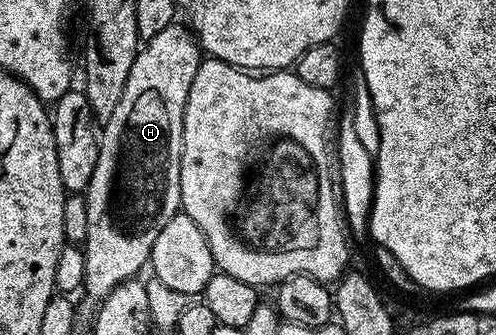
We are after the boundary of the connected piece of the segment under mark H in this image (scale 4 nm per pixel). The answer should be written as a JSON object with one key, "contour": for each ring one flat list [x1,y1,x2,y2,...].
{"contour":[[175,22,168,25,164,30,160,30,160,34,156,34,151,40,145,41,138,49,138,57,136,62,132,62,132,70,128,74,128,82,124,86,124,98,120,98,116,110,112,110,112,118,108,118,100,128,100,143,98,146,98,158,96,160,96,170,92,172,92,182,88,182,84,197,87,204,88,214,88,232,84,243,84,251,86,254,86,282,84,285,84,293,90,300,86,300,80,304,80,312,93,317,97,312,99,305,103,300,108,298,110,292,120,286,126,280,135,279,139,275,138,271,143,267,147,267,150,251,156,242,156,238,160,234,160,230,164,230,164,226,168,226,168,222,182,207,182,195,180,194,180,162,182,161,182,131,184,130,184,110,188,102,188,90,192,90,192,78,196,78,196,70,202,63,204,56,200,51,200,45,191,29,185,23]]}

